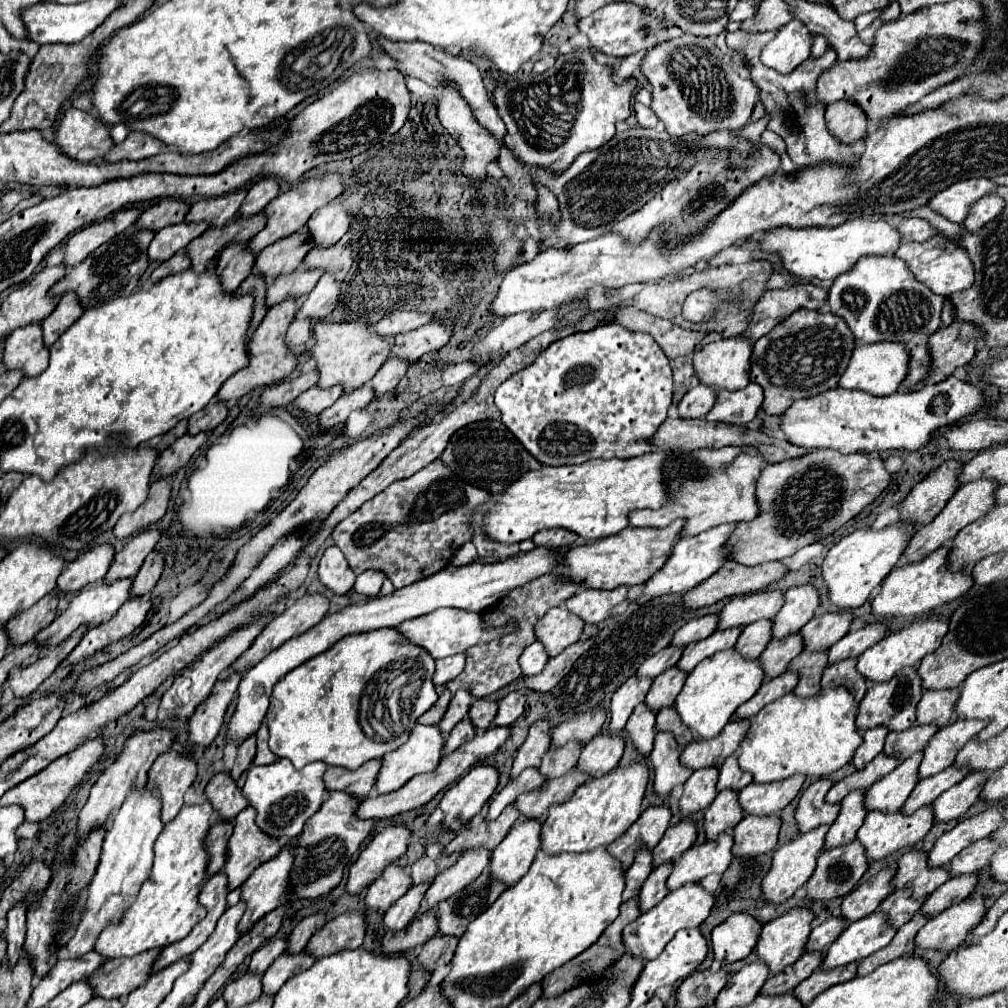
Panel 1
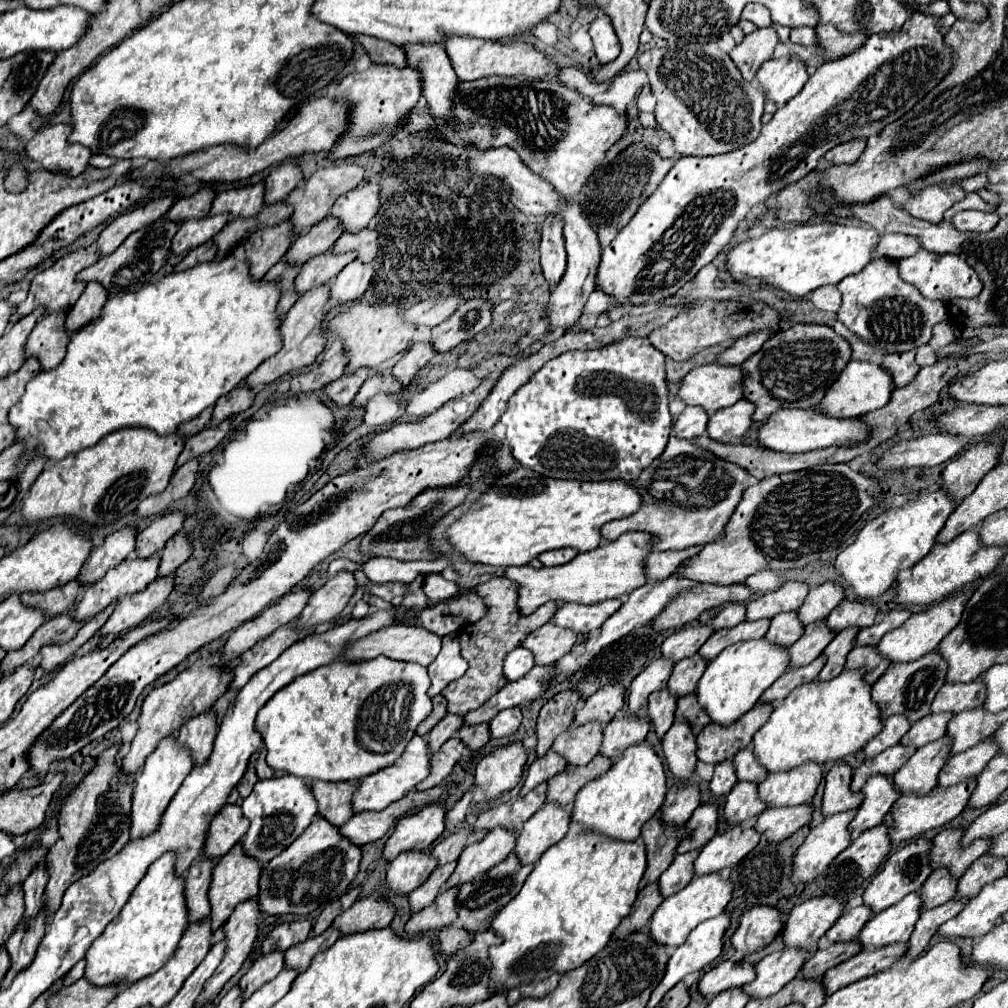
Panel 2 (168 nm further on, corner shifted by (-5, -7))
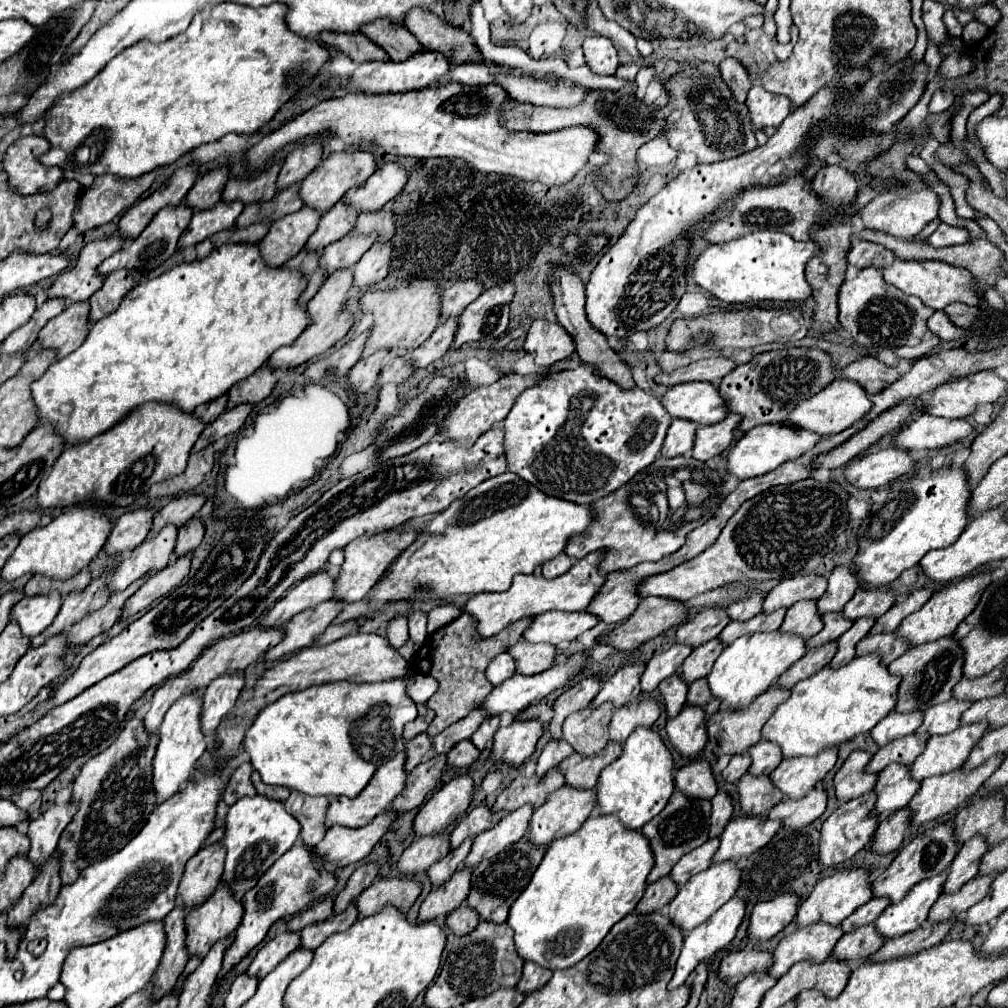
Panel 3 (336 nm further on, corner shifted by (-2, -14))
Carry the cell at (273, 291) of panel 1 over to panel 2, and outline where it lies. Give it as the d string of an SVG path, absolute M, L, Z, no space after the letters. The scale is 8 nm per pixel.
M326 251L326 253L320 253L320 255L312 257L310 261L306 261L302 265L300 275L296 277L298 293L302 295L312 287L330 283L330 279L334 275L338 275L354 259L356 259L356 251L348 251L348 253L340 253L340 255L336 255L332 251Z

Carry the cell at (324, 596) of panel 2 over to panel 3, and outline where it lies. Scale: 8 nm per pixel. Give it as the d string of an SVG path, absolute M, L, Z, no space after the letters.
M415 530L381 532L377 536L361 536L361 538L353 540L351 544L347 544L345 546L345 562L335 580L333 596L343 604L353 604L353 602L363 600L371 592L371 588L377 584L381 574L387 570L387 566L397 558L397 554L401 554L403 550L407 550L409 544L413 544L415 536L417 536Z

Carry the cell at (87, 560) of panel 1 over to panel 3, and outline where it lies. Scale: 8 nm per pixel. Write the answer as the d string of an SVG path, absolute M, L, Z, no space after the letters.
M135 510L135 512L123 514L117 520L117 524L113 526L111 536L107 538L103 550L111 558L117 558L127 550L137 548L145 540L145 536L149 534L151 518L153 518L151 510Z

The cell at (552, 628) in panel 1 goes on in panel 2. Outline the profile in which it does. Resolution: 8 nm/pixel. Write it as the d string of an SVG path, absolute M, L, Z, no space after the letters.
M546 623L534 633L530 633L524 639L522 647L534 655L536 665L548 665L560 659L564 653L568 653L574 647L576 639L578 635L572 633L570 629L562 629L556 627L554 623Z

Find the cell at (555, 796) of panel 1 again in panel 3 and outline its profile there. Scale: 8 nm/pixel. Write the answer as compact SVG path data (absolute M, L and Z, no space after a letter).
M609 742L603 752L597 752L593 756L581 756L573 754L567 760L559 764L559 772L565 776L565 784L569 788L595 788L595 780L599 778L599 772L615 762L621 756L621 744Z

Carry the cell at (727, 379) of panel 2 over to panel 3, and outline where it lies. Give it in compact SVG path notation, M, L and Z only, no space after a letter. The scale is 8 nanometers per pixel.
M683 382L667 390L665 410L673 418L687 418L697 424L717 424L727 416L727 404L711 382Z

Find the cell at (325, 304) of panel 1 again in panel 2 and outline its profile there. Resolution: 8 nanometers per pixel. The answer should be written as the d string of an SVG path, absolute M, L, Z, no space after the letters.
M360 259L352 261L330 283L332 299L336 299L338 303L350 303L358 299L368 289L372 275L374 275L374 263L362 263Z

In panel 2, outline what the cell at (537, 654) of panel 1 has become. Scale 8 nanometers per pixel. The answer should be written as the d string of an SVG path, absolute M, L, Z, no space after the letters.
M524 647L512 649L504 657L504 677L508 681L516 681L516 679L524 677L532 667L534 667L532 653L528 653L528 649L524 649Z

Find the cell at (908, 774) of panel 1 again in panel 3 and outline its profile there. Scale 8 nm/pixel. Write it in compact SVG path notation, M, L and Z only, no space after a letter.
M987 724L961 726L945 736L933 736L927 740L927 748L911 766L911 778L921 782L931 776L941 776L957 770L969 756L971 748L985 734Z

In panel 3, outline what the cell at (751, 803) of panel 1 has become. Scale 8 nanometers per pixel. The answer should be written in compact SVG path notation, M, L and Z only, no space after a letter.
M821 752L821 756L801 756L797 760L783 760L775 772L769 774L771 782L783 792L787 800L803 798L823 776L835 766L837 752Z

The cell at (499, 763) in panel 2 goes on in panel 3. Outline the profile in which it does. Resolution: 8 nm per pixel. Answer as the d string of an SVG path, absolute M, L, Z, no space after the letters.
M537 720L513 722L507 728L499 728L489 758L493 762L507 762L513 768L523 766L525 760L535 752L541 732L543 728Z

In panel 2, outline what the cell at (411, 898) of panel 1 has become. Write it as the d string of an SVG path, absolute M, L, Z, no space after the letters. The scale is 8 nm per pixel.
M454 861L448 863L448 865L436 867L436 869L432 871L432 875L430 875L418 889L414 889L414 891L410 893L410 907L412 907L412 911L424 909L424 907L428 907L428 905L436 899L436 895L438 895L440 889L444 887L444 881L448 881L448 877L452 875L454 867L456 867Z

